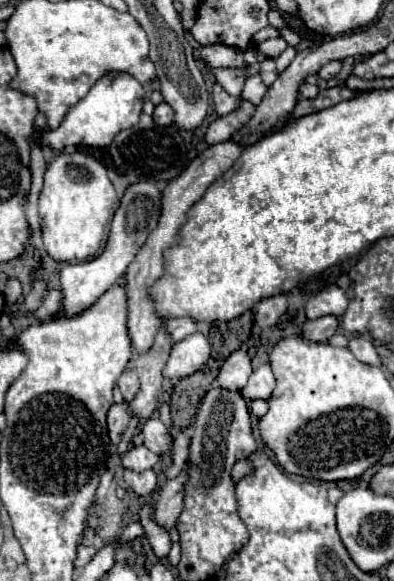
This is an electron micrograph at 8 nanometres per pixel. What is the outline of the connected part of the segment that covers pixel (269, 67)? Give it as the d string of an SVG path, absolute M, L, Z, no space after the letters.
M266 58L261 64L259 69L259 75L261 74L261 78L264 84L269 87L271 86L276 78L278 77L278 73L276 70L276 64L274 59Z

